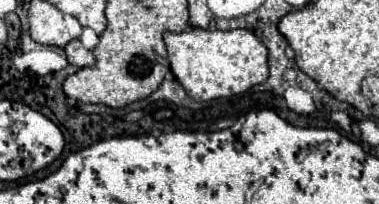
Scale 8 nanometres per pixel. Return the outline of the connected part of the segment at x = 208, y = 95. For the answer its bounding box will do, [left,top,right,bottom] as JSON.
[164,27,268,101]

